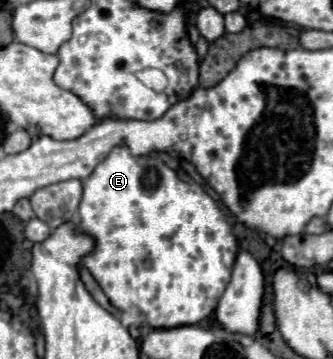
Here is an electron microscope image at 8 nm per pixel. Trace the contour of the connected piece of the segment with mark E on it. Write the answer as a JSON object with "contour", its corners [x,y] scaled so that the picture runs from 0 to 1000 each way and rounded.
{"contour":[[[342,409],[252,510],[234,593],[234,632],[288,666],[288,694],[252,716],[252,744],[366,872],[462,916],[498,916],[589,905],[649,861],[691,788],[715,671],[655,565],[595,510],[553,510],[468,432],[402,437],[378,409]]]}

